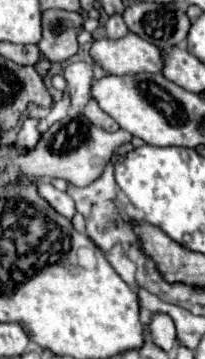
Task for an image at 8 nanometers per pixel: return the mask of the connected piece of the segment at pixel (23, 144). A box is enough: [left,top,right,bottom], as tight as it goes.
[17,118,41,150]

